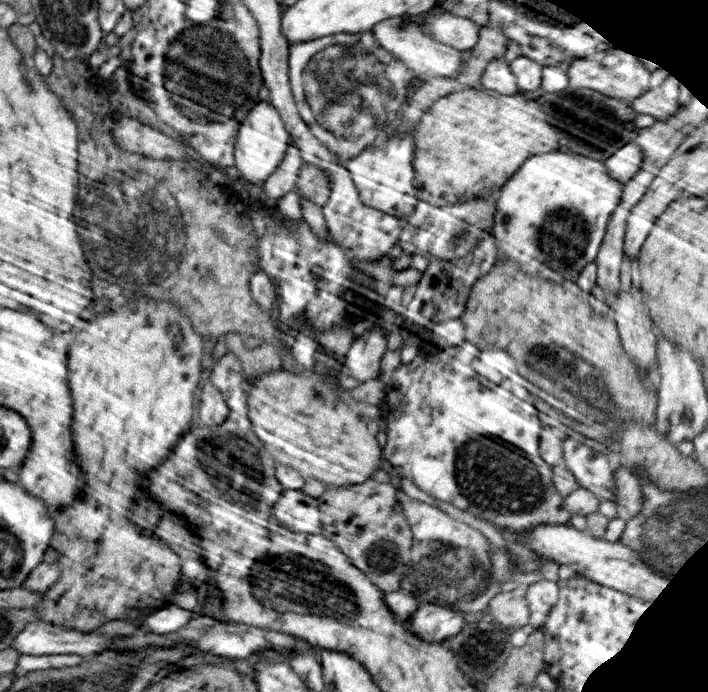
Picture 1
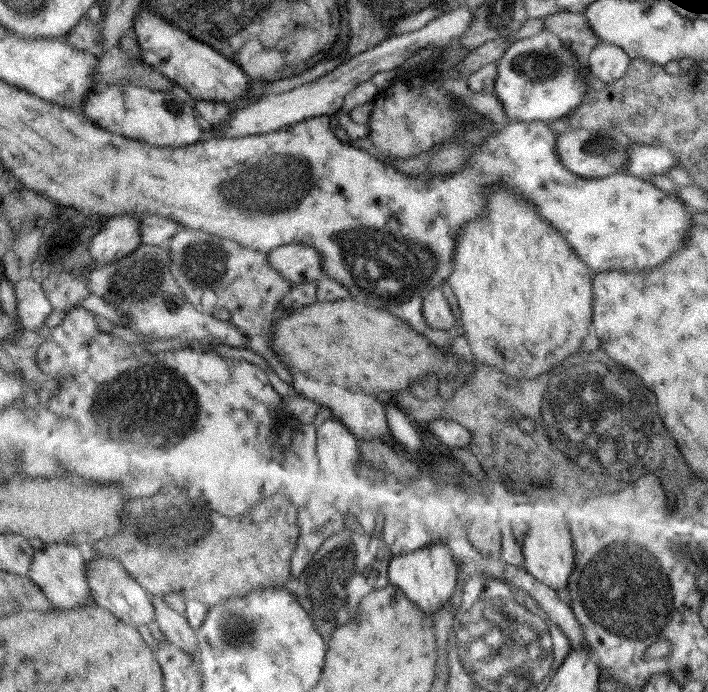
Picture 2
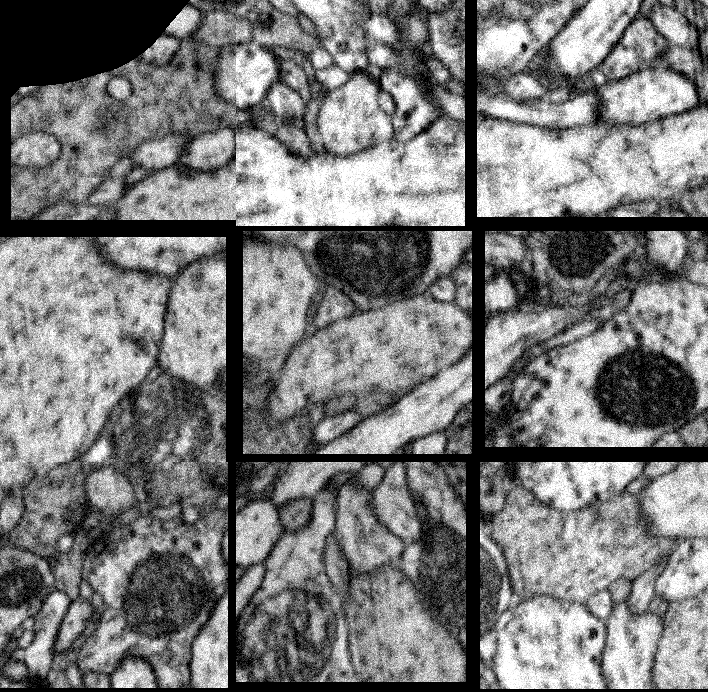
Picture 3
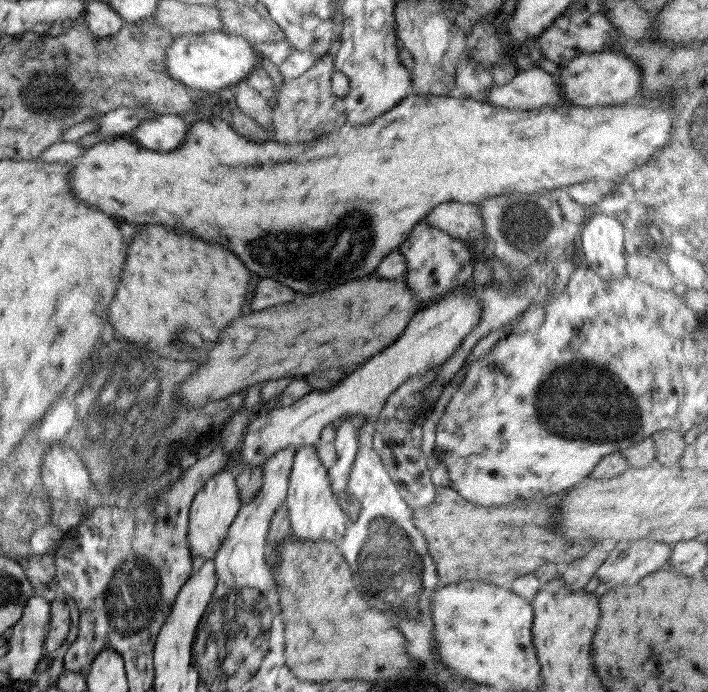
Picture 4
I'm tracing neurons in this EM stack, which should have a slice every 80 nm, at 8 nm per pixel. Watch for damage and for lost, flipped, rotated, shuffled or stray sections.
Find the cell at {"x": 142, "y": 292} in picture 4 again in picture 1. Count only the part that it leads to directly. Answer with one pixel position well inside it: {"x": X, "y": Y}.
{"x": 132, "y": 371}

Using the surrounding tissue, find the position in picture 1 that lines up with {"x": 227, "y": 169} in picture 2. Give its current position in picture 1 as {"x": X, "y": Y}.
{"x": 323, "y": 617}

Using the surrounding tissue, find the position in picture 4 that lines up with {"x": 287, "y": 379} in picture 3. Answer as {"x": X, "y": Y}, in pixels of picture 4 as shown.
{"x": 230, "y": 354}

